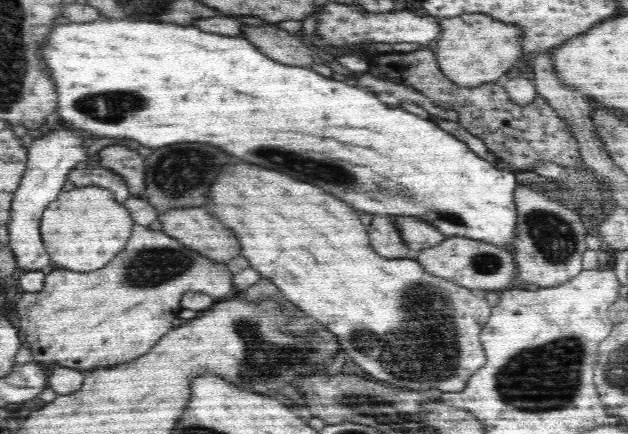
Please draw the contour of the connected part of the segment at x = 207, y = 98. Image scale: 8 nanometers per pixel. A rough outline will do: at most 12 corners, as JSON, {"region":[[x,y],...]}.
{"region":[[112,18],[42,54],[64,125],[208,142],[512,249],[514,172],[238,36]]}

